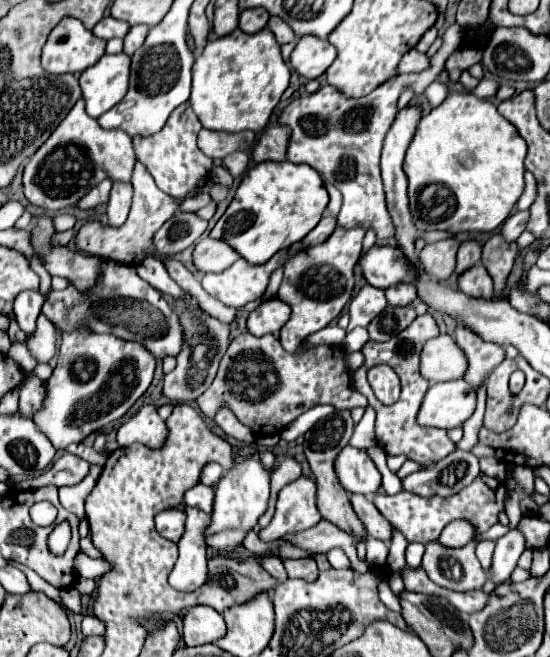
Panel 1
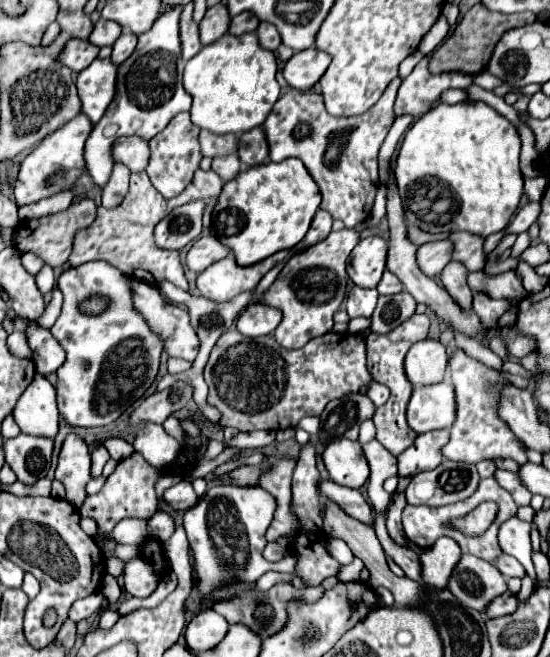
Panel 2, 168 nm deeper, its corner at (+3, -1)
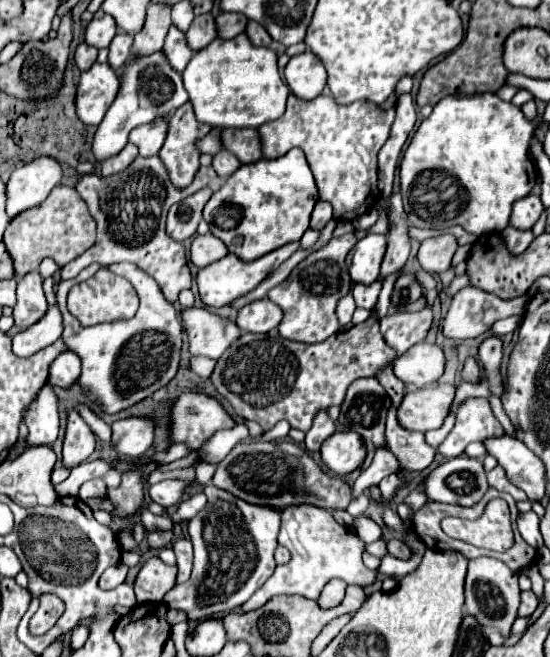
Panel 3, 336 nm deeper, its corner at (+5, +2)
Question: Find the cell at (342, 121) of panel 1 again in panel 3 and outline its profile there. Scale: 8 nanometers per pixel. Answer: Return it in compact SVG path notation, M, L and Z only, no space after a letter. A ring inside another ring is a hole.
M291 93L285 113L259 127L263 155L275 159L293 147L303 149L317 181L319 199L333 205L333 217L337 221L351 221L374 208L379 198L377 153L389 137L395 119L395 101L397 95L391 93L383 105L371 105L369 101L337 105L329 95L299 101L299 97Z

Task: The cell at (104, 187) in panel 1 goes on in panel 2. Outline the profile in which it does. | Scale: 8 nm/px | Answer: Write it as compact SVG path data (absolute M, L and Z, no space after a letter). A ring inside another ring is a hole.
M173 8L173 12L165 12L153 28L139 36L139 44L135 52L119 64L117 70L117 92L113 102L109 104L105 116L95 124L93 132L87 138L85 144L85 162L87 170L97 186L105 186L111 170L115 166L113 162L113 144L119 136L143 136L145 140L151 140L155 134L159 134L175 114L191 108L191 96L183 88L183 66L181 60L181 42L177 40L177 24L179 24L181 8Z

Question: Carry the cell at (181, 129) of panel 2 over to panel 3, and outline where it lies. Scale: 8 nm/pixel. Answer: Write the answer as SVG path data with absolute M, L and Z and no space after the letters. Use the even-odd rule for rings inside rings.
M185 103L169 117L167 137L163 149L159 151L159 159L163 161L171 183L175 189L185 189L195 179L195 171L199 171L199 149L195 141L203 137L211 127L199 123L193 115L193 107Z

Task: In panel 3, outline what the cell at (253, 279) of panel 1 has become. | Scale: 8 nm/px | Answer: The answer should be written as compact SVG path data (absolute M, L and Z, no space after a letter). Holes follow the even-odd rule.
M287 243L267 255L263 255L261 259L255 259L255 261L241 261L237 259L233 253L225 255L223 259L203 267L199 273L197 273L197 285L199 285L199 295L201 295L201 301L205 305L211 305L211 307L223 307L227 303L231 303L233 299L249 293L251 289L255 289L259 285L259 281L263 281L273 269L277 269L287 257L291 257L295 251L299 249L299 243Z

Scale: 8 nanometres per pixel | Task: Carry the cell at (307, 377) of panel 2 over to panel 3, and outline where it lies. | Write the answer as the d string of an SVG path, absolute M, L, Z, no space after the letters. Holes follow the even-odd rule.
M371 315L367 321L353 325L351 329L343 329L337 335L331 335L327 341L311 343L311 345L283 339L277 335L275 329L265 335L241 333L239 341L235 341L235 345L229 345L229 349L223 353L223 357L217 359L217 365L215 365L215 361L211 361L207 357L191 357L189 369L203 379L207 379L211 375L211 383L213 383L217 395L221 397L221 401L227 403L235 415L257 421L265 431L271 429L281 419L289 421L291 427L295 427L295 429L309 431L309 427L311 427L309 423L313 423L315 413L319 413L321 409L331 407L331 405L341 405L349 383L353 383L359 377L373 377L375 371L387 363L387 359L389 359L389 347L385 345L385 341L379 333L379 319L375 315Z

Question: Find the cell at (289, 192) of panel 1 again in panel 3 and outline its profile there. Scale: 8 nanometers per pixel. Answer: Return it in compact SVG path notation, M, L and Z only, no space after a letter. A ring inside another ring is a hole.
M301 149L279 159L241 165L207 201L203 219L231 253L243 261L259 259L273 249L299 241L309 229L309 215L317 203L317 187Z

